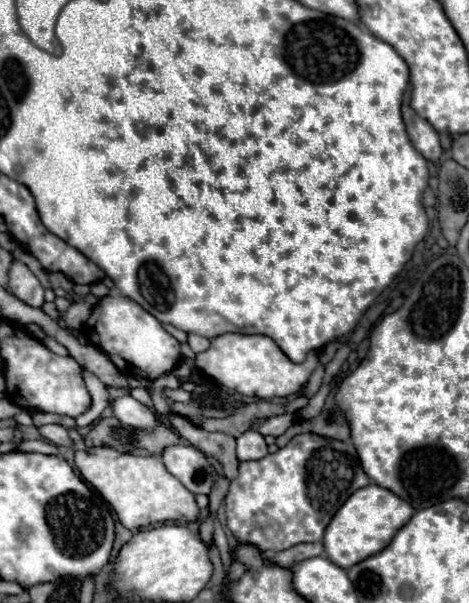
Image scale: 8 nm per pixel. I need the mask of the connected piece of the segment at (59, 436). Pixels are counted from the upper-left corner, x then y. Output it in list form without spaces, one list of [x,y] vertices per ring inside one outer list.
[[[41,425],[41,427],[39,427],[39,433],[41,433],[47,441],[51,441],[51,443],[55,443],[55,445],[65,445],[65,447],[73,445],[67,429],[61,427],[61,425]]]

